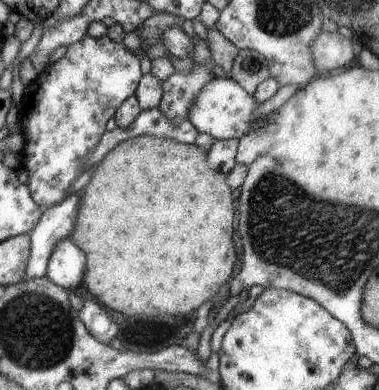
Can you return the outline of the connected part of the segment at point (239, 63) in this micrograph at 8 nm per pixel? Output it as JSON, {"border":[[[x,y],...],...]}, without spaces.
{"border":[[[240,49],[234,58],[228,76],[236,84],[242,86],[248,94],[251,94],[258,84],[269,77],[269,65],[258,52]]]}

